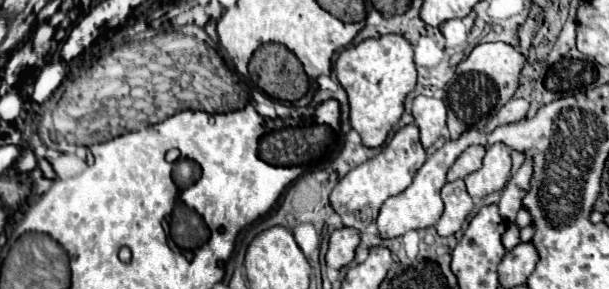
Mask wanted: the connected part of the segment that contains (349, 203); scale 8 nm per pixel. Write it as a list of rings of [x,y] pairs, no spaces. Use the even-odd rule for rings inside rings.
[[[414,124],[404,126],[392,136],[392,140],[382,148],[382,152],[378,156],[352,168],[336,184],[336,188],[330,194],[330,206],[334,208],[336,214],[340,214],[344,226],[364,230],[370,222],[376,220],[378,210],[384,204],[384,200],[404,192],[410,186],[414,172],[424,162],[426,162],[426,152],[424,152],[420,138],[418,138],[418,126],[414,126]]]

